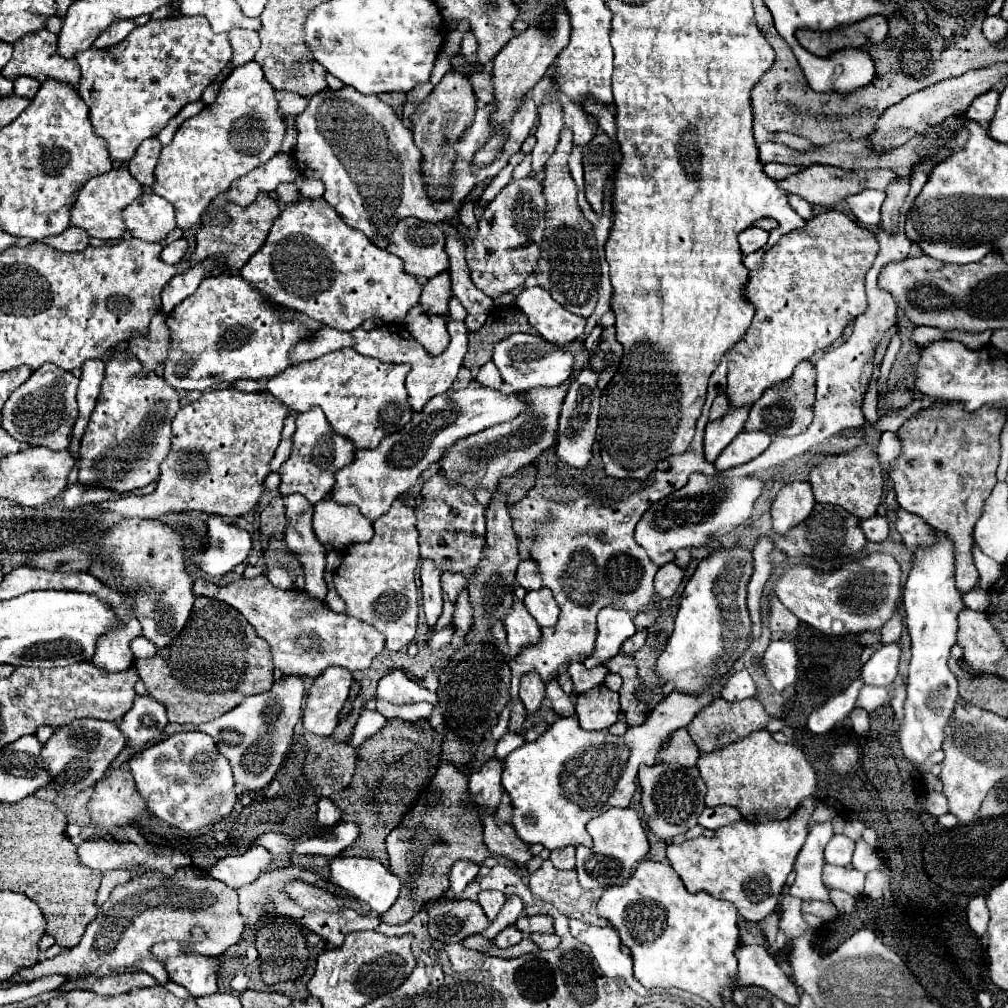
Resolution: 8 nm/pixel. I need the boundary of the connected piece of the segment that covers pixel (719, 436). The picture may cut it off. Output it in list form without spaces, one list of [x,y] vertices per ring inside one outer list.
[[[735,407],[725,417],[717,421],[709,421],[705,427],[705,457],[709,461],[715,461],[717,455],[727,447],[737,433],[743,431],[743,425],[747,421],[749,407]]]

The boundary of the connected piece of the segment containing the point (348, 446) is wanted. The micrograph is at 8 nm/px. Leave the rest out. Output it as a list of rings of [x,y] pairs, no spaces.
[[[311,407],[305,413],[297,413],[295,425],[297,425],[297,431],[291,437],[291,441],[293,441],[291,455],[279,469],[279,475],[281,475],[279,493],[281,495],[301,493],[311,503],[317,503],[331,491],[331,487],[335,483],[335,471],[353,461],[355,445],[347,437],[333,431],[333,427],[329,425],[321,407]]]

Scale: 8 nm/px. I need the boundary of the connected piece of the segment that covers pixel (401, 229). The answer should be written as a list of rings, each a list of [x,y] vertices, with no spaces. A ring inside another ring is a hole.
[[[413,217],[403,219],[401,223],[397,223],[397,227],[393,231],[387,251],[401,257],[405,261],[405,271],[411,275],[417,275],[417,277],[431,279],[449,269],[449,255],[445,251],[445,231],[435,223],[425,223],[425,221],[413,219]]]

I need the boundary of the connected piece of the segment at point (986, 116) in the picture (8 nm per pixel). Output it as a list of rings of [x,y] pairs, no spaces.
[[[987,91],[985,95],[979,95],[967,109],[967,117],[971,121],[977,121],[981,125],[989,125],[991,119],[995,117],[997,111],[997,103],[999,103],[999,91]]]

